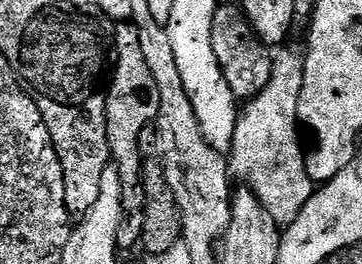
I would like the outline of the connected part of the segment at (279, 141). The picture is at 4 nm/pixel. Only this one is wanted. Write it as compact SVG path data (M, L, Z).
M291 44L272 50L273 70L269 83L240 110L233 143L227 153L230 176L243 181L241 183L257 195L258 201L280 227L295 221L315 190L315 182L305 167L305 151L301 145L299 149L299 101L304 86L306 48L302 44Z

